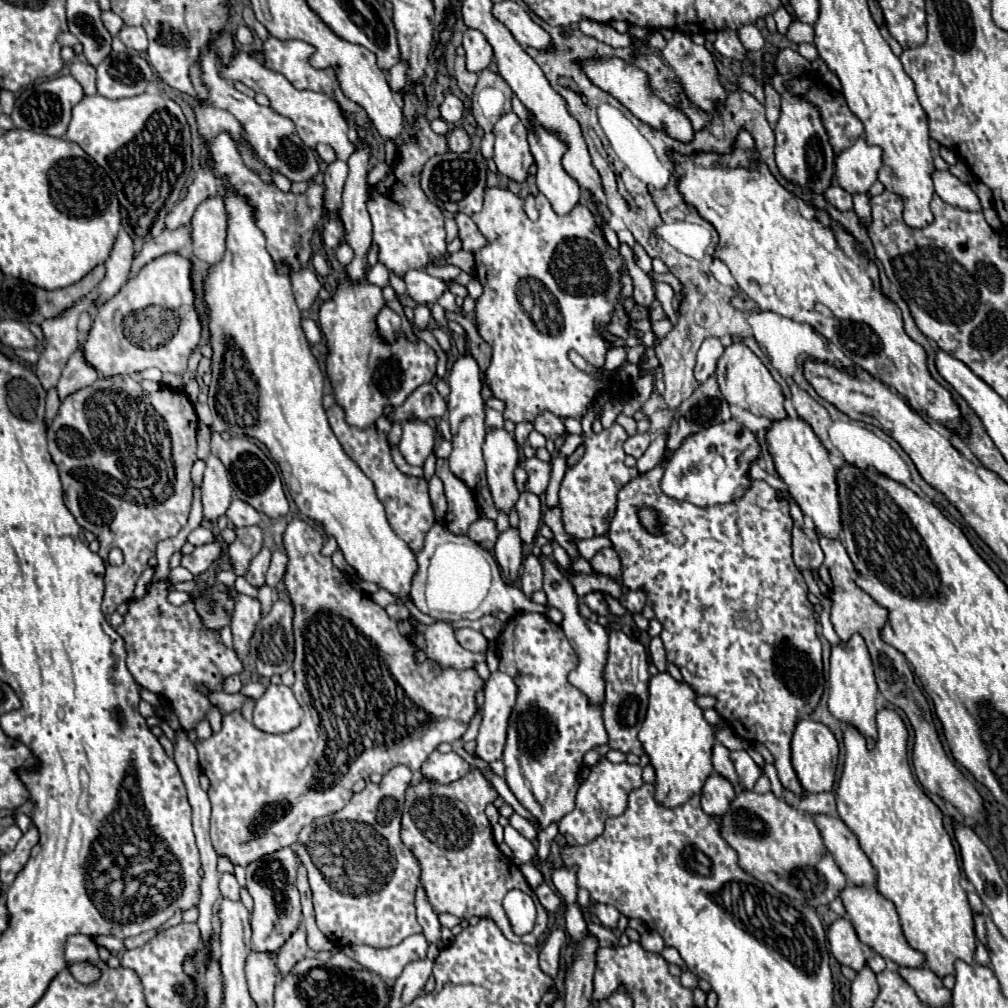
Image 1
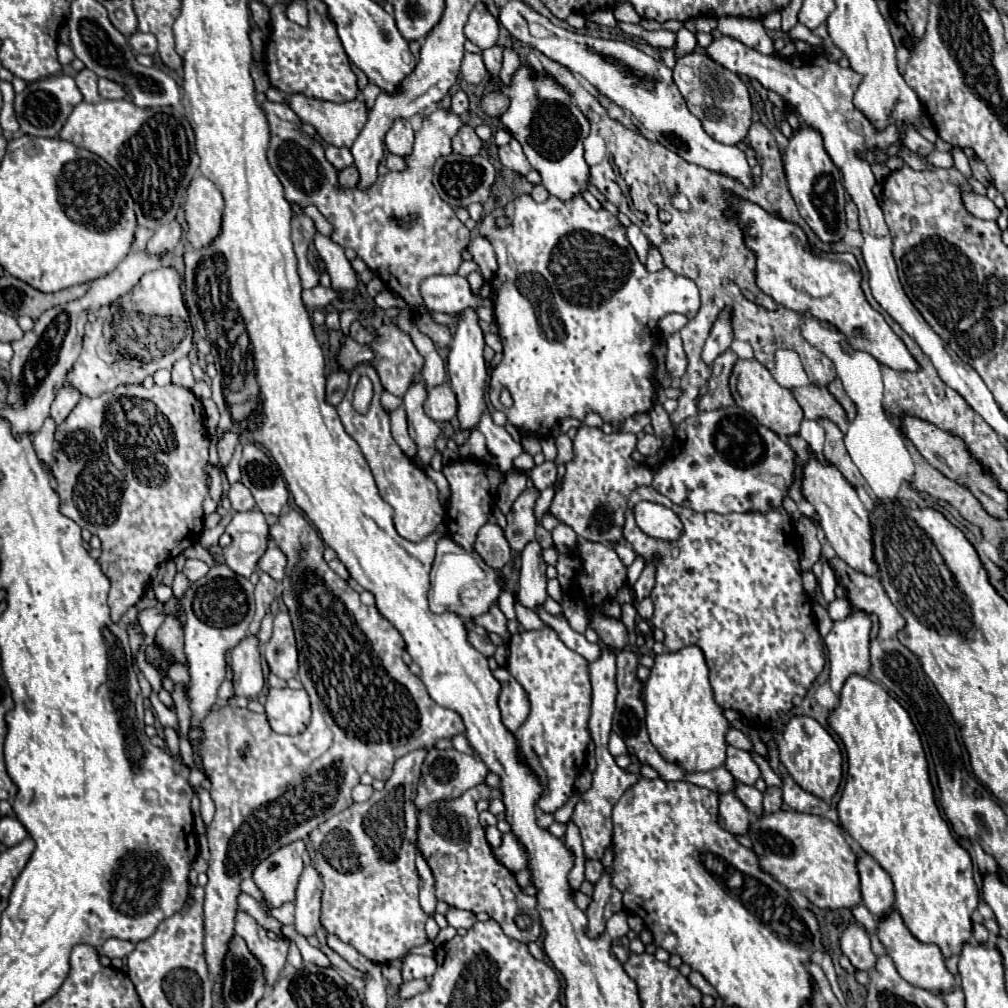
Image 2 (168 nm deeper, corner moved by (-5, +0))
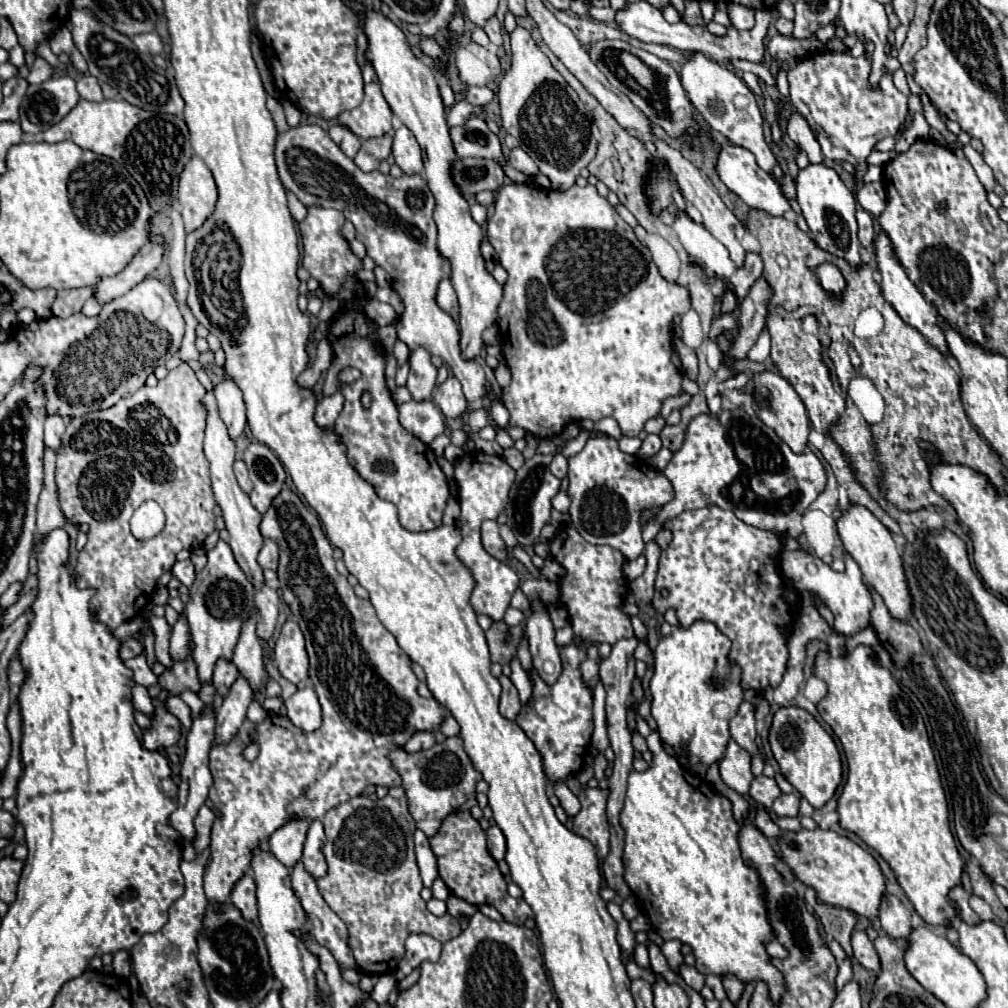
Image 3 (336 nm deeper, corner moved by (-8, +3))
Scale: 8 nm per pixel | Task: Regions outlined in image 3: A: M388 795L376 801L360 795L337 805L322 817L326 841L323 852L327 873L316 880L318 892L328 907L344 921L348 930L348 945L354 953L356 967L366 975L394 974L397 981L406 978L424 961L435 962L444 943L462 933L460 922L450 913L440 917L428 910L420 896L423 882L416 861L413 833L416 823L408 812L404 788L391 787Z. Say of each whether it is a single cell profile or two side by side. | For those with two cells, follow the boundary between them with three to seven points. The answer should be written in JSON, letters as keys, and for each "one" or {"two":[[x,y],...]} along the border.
{"A":{"two":[[442,944],[430,934],[413,932],[404,941],[403,957],[397,964],[394,974]]}}

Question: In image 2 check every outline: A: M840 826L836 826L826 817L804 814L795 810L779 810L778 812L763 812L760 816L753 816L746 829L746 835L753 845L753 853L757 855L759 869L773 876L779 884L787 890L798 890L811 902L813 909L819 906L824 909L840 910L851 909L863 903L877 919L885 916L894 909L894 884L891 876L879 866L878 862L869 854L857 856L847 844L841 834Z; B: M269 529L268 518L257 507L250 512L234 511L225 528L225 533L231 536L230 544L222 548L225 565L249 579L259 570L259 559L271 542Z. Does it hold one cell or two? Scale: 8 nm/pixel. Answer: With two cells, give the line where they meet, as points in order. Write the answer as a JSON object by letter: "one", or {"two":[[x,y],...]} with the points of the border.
{"A":{"two":[[857,856],[855,865],[862,901]]},"B":"one"}

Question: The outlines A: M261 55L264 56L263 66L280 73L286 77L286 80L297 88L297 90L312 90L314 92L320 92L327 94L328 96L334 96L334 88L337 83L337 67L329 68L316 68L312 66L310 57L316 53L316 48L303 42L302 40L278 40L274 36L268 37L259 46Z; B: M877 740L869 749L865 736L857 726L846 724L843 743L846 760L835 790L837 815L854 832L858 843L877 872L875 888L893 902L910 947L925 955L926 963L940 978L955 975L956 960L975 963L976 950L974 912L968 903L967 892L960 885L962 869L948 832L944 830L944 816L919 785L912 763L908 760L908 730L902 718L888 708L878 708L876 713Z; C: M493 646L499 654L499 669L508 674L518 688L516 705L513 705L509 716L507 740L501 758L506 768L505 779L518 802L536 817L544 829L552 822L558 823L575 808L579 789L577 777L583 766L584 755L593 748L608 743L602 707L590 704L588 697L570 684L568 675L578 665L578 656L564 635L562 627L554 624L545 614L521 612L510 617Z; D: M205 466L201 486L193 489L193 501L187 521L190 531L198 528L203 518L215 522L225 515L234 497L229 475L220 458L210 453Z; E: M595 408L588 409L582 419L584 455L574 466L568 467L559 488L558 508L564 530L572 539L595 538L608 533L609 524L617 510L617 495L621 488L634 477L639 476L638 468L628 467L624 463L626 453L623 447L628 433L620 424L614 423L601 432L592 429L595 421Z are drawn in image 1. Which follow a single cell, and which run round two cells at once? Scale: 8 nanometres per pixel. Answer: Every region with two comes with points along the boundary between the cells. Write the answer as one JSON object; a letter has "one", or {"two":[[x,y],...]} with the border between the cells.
{"A":"one","B":"one","C":"one","D":{"two":[[201,486],[202,513],[204,517]]},"E":"one"}

